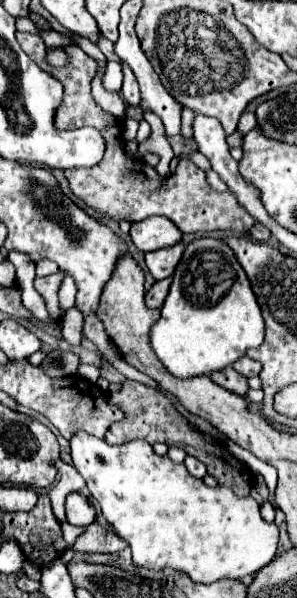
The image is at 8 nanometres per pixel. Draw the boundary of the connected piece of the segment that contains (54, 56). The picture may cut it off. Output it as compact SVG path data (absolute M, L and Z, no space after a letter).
M52 48L52 50L48 50L48 54L46 54L46 62L48 62L50 66L54 66L54 68L62 68L62 66L68 64L68 54L66 54L62 48Z

